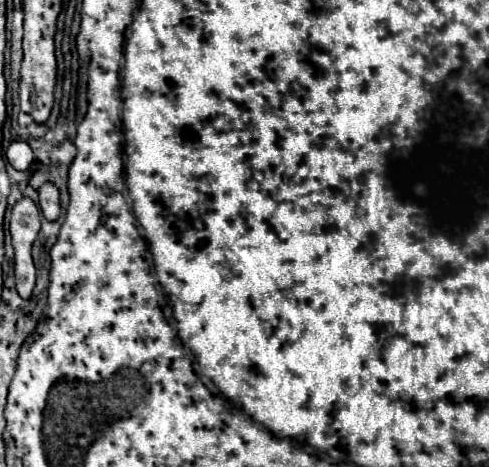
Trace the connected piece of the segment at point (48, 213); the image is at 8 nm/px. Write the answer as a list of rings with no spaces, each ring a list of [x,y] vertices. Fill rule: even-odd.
[[[45,183],[39,189],[39,207],[45,219],[55,221],[59,217],[59,189],[53,183]]]

